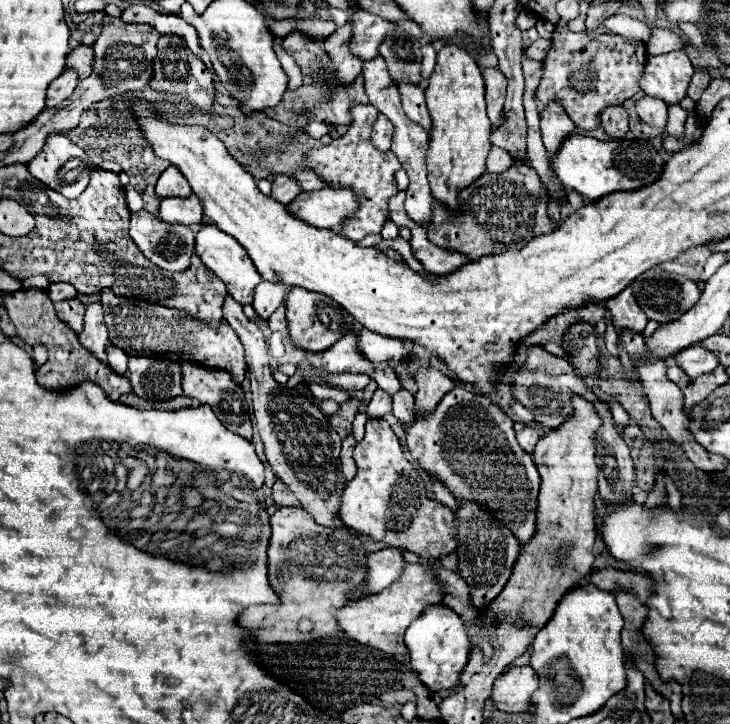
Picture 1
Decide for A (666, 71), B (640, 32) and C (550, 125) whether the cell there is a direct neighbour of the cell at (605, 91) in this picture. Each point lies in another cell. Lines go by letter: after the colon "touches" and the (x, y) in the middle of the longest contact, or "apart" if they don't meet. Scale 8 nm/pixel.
A: touches (643, 71)
B: touches (629, 37)
C: touches (565, 112)

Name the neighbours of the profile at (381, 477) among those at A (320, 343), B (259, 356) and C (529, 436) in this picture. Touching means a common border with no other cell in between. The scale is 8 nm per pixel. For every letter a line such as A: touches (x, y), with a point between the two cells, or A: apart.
A: apart
B: touches (341, 499)
C: apart

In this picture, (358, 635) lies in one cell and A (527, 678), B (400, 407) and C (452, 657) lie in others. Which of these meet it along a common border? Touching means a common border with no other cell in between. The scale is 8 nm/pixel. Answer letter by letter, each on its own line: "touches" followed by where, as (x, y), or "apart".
A: apart
B: apart
C: touches (411, 623)

